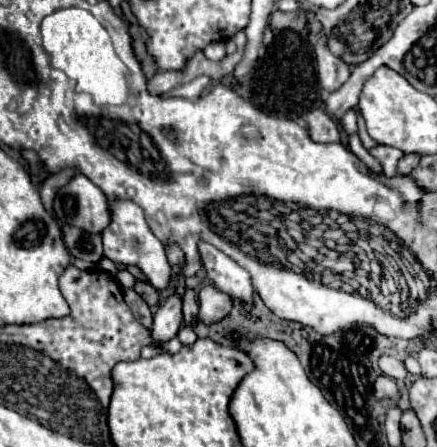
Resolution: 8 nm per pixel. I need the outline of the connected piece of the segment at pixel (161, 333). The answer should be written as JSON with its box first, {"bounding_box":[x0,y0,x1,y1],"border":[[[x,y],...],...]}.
{"bounding_box":[150,294,182,344],"border":[[[174,294],[154,314],[154,322],[152,322],[152,328],[150,328],[150,338],[156,344],[172,340],[178,332],[180,322],[182,322],[182,302],[180,302],[180,296]]]}

